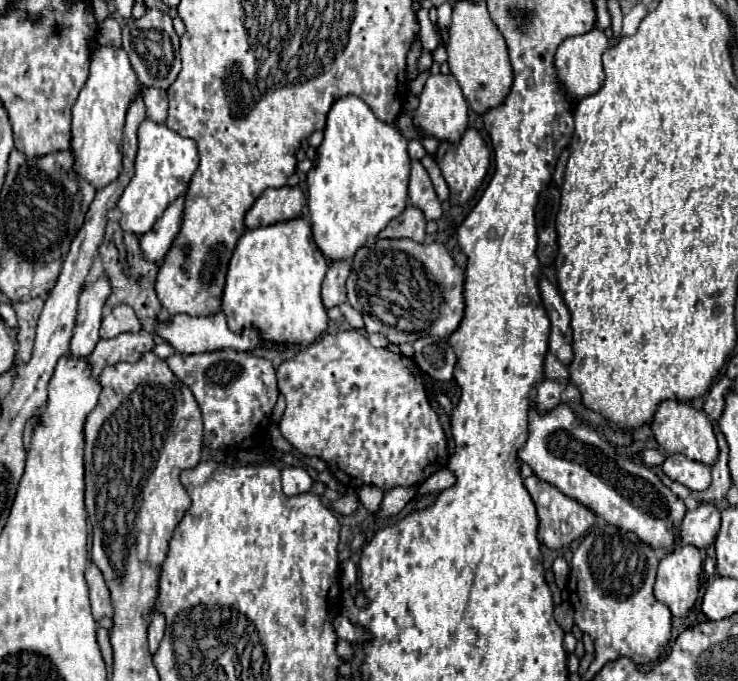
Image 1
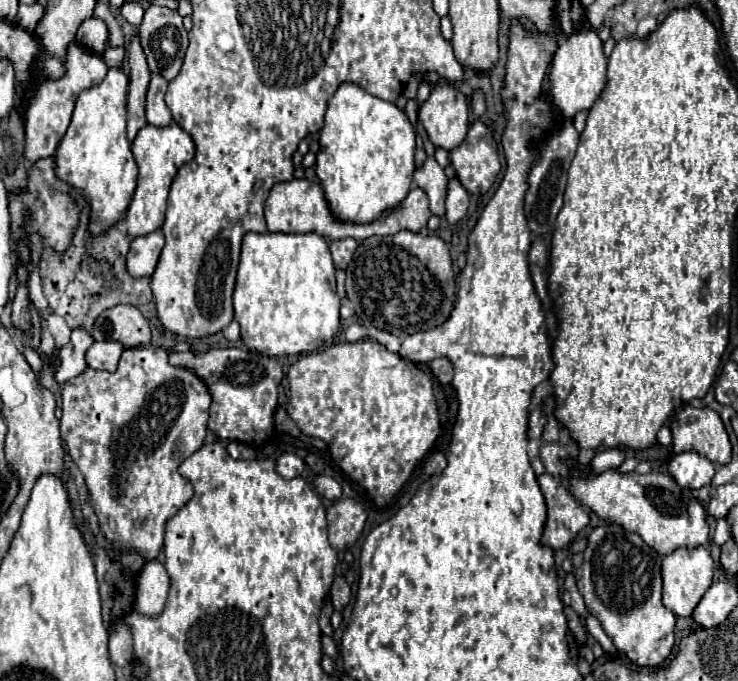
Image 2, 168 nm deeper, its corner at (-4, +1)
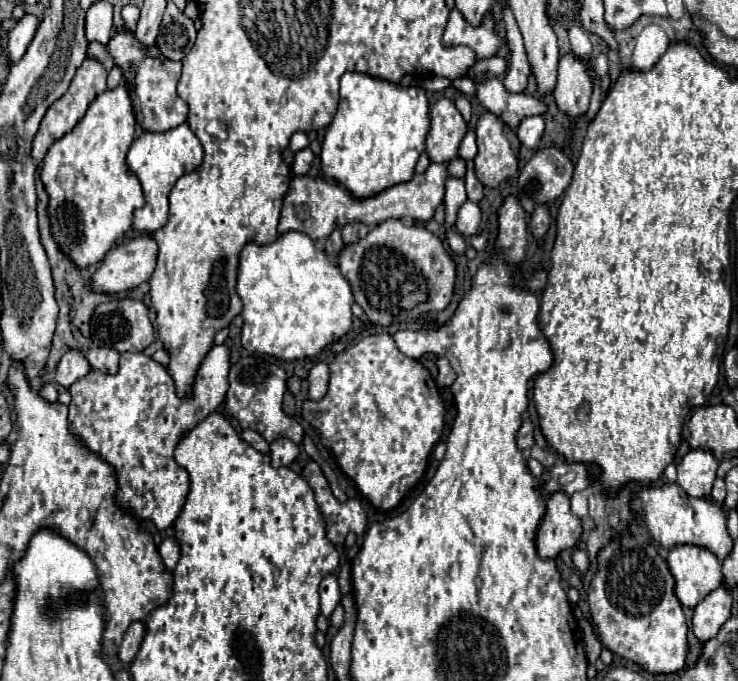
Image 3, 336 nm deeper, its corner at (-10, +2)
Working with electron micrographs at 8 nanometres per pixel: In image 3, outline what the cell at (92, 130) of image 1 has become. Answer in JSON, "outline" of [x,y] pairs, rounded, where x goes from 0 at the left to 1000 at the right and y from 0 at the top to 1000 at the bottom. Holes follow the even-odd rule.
{"outline":[[[163,123],[130,141],[100,191],[76,206],[60,229],[54,264],[65,285],[68,344],[108,396],[136,388],[144,370],[176,338],[182,305],[195,302],[190,267],[171,244],[171,223],[182,209],[182,185],[179,150],[171,126]],[[98,302],[106,308],[103,332]]]}

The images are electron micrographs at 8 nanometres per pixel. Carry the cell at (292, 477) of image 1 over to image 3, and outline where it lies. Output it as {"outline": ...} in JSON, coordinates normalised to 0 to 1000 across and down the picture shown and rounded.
{"outline":[[[377,643],[366,652],[366,681],[371,687],[393,684],[401,670],[404,670],[404,655],[393,643]]]}

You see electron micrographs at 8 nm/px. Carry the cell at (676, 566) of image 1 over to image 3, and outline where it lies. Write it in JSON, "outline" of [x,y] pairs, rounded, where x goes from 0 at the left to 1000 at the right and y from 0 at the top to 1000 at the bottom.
{"outline":[[[916,802],[908,808],[905,831],[916,852],[916,875],[930,893],[940,893],[978,858],[976,825],[957,805]]]}

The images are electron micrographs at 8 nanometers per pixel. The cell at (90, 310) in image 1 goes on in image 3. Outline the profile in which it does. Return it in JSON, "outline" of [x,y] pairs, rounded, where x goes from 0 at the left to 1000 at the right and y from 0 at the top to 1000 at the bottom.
{"outline":[[[92,514],[76,543],[76,561],[87,570],[95,570],[103,558],[114,555],[122,546],[122,535],[106,514]]]}

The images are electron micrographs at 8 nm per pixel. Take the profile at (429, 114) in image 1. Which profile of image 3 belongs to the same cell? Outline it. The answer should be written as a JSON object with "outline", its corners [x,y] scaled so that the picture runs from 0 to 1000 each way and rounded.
{"outline":[[[596,144],[583,162],[583,194],[577,200],[577,226],[583,238],[604,238],[621,229],[621,214],[631,197],[631,179],[615,150]]]}

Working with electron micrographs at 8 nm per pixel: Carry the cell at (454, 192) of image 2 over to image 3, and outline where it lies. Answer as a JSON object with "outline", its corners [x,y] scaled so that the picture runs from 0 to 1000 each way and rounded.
{"outline":[[[631,294],[621,308],[618,335],[626,347],[642,347],[648,341],[648,332],[650,332],[650,302]]]}

